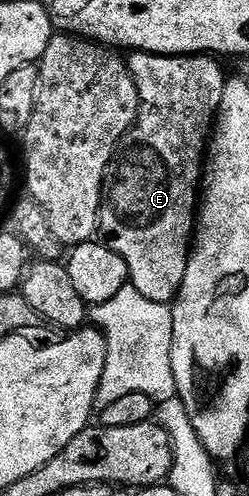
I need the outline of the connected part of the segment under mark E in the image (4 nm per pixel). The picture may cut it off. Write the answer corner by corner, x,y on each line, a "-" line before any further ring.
132,51
126,61
127,71
137,86
139,117
135,127
124,136
103,185
98,235
107,247
125,258
127,278
137,294
145,294
149,302
170,305
185,278
197,219
197,193
205,171
205,153
213,132
213,121
221,106
225,75
218,64
220,61
211,54
156,56
154,52

